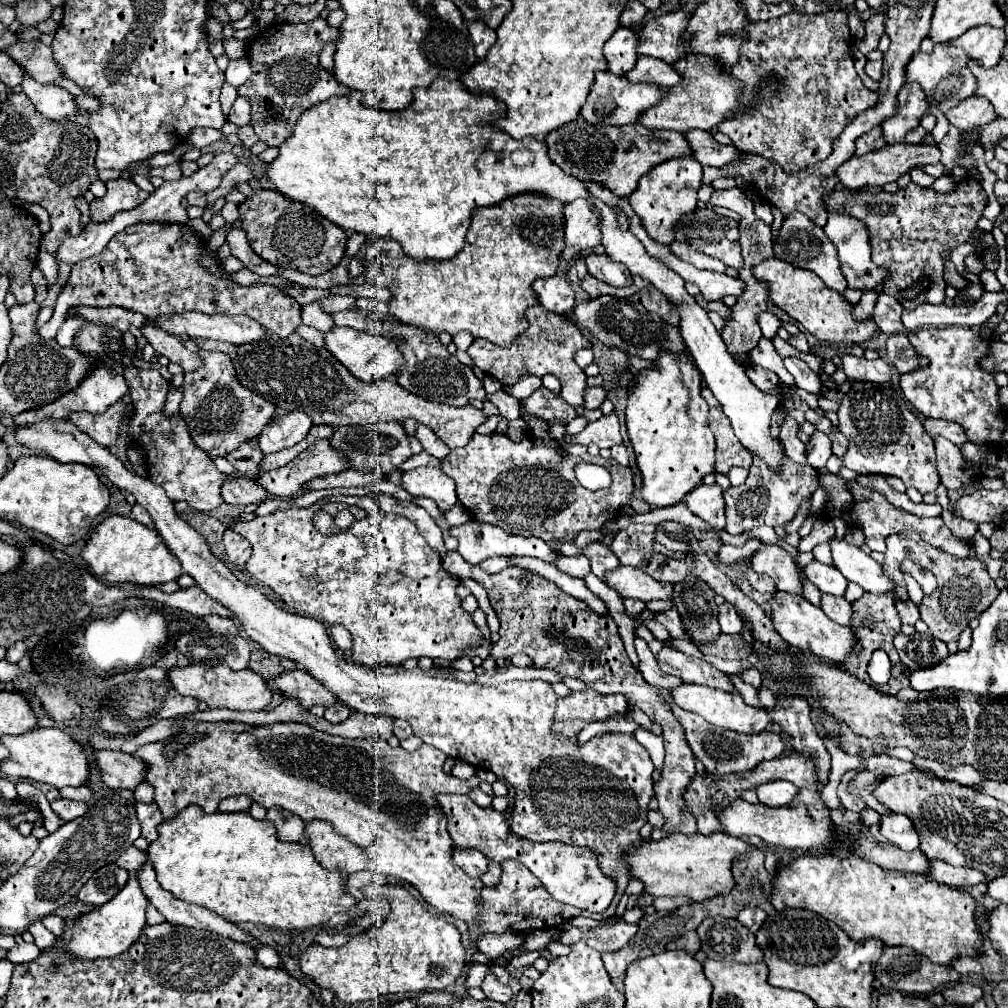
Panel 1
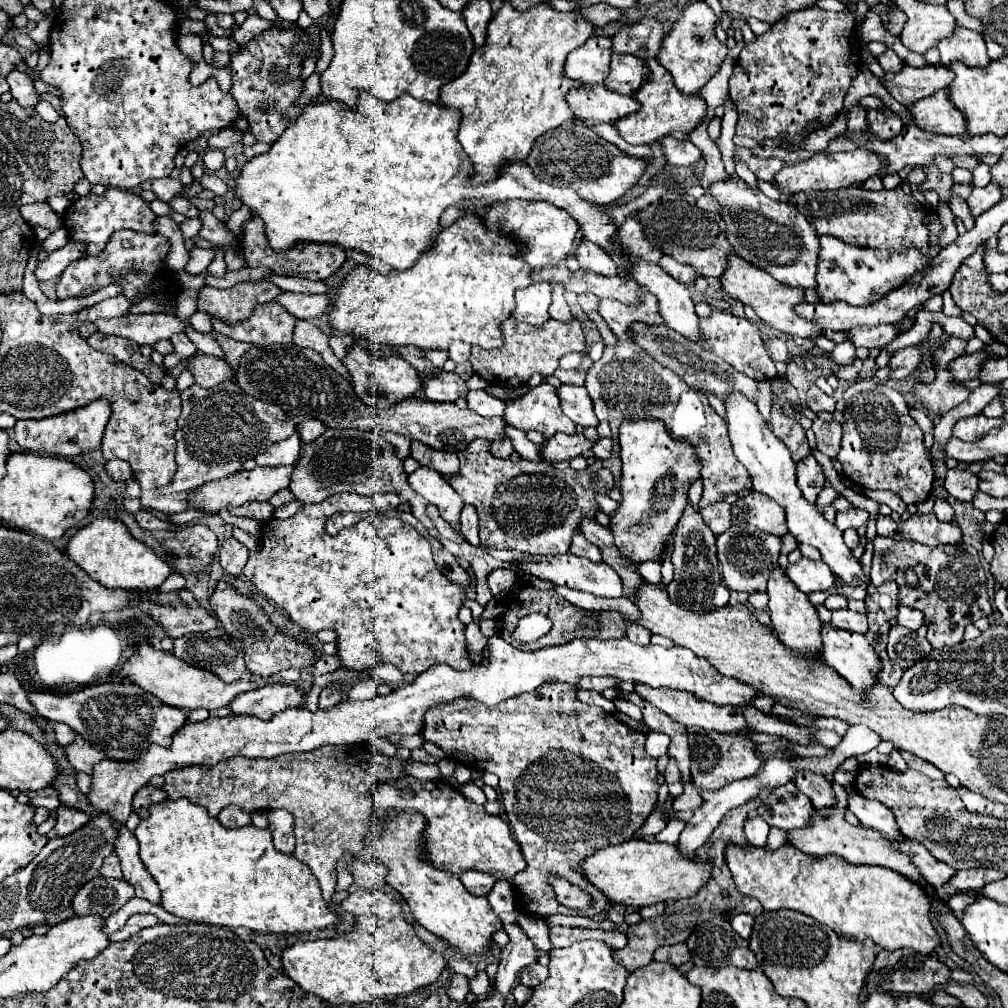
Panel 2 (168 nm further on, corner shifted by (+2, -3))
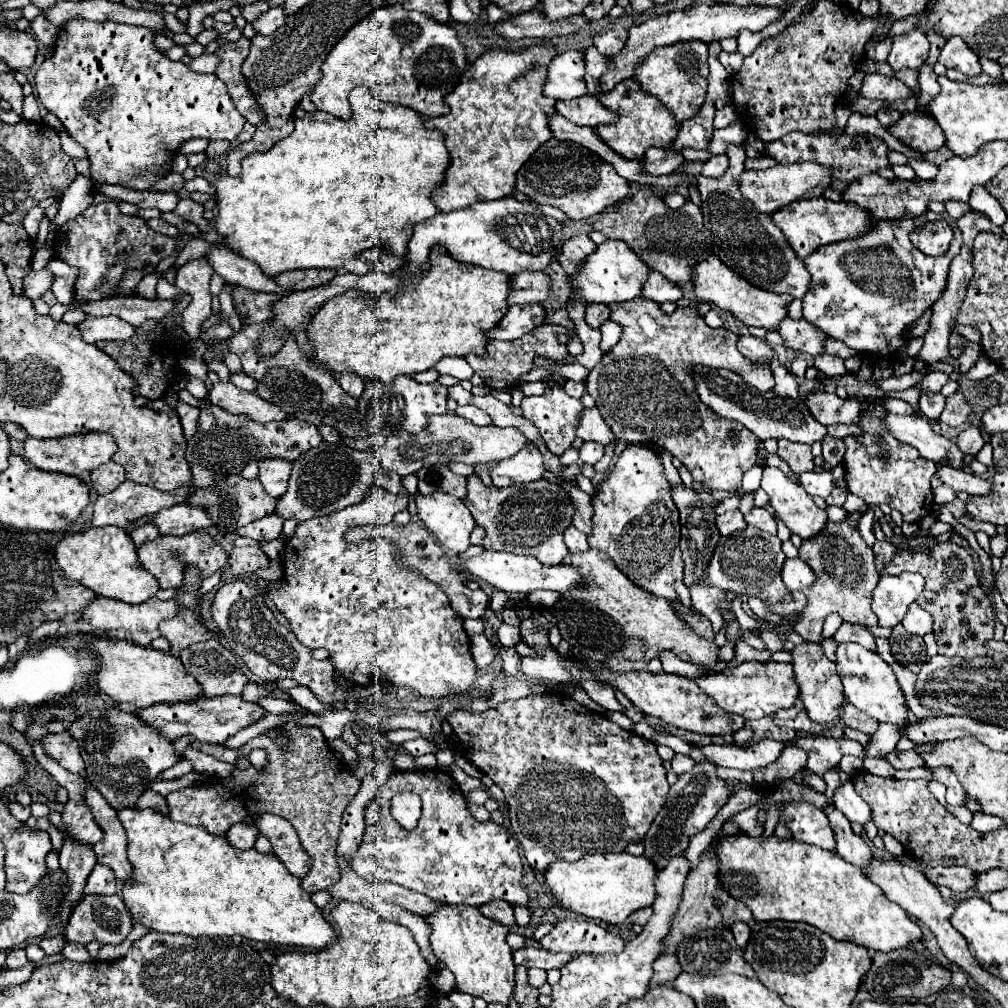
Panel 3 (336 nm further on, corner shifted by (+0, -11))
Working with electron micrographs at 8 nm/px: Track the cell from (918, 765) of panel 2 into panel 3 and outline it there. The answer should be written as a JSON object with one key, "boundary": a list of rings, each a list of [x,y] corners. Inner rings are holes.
{"boundary":[[[892,751],[890,755],[886,755],[886,759],[888,759],[896,769],[914,769],[914,767],[924,767],[922,757],[918,757],[914,751],[904,751],[904,753],[896,753],[896,751]]]}

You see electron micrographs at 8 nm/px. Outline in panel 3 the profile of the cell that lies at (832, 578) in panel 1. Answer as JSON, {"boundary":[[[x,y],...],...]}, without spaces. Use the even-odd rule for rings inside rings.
{"boundary":[[[786,559],[782,567],[782,581],[790,591],[804,591],[810,589],[818,577],[814,575],[812,567],[802,563],[800,559]]]}

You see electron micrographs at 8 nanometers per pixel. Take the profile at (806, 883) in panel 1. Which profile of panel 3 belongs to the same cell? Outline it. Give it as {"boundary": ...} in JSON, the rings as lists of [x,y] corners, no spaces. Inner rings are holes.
{"boundary":[[[736,835],[736,837],[724,837],[718,839],[716,853],[720,857],[720,883],[724,889],[746,903],[756,921],[802,921],[808,925],[814,925],[828,933],[834,939],[852,941],[858,945],[864,945],[874,951],[894,951],[894,949],[906,949],[912,943],[922,939],[922,931],[918,923],[896,903],[888,901],[878,885],[874,885],[862,869],[856,865],[846,863],[836,851],[824,851],[816,845],[798,843],[794,839],[776,839],[774,835],[768,839],[750,837],[750,835]]]}

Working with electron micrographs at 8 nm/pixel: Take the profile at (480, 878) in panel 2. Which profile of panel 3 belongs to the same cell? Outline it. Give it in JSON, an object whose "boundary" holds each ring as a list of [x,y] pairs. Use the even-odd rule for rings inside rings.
{"boundary":[[[490,901],[490,905],[480,905],[480,913],[494,919],[494,921],[500,921],[502,925],[508,925],[508,927],[516,925],[514,909],[506,901]]]}

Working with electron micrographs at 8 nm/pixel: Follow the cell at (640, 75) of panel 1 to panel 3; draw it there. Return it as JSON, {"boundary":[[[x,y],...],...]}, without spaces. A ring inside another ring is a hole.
{"boundary":[[[588,47],[584,51],[584,59],[586,59],[586,83],[588,83],[588,93],[596,95],[598,87],[600,87],[600,77],[610,69],[610,61],[608,57],[596,53],[596,47]]]}

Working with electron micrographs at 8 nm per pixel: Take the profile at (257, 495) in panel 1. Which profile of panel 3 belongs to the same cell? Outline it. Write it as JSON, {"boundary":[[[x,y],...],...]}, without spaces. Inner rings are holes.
{"boundary":[[[272,513],[268,517],[256,519],[244,527],[240,527],[238,535],[250,537],[254,541],[274,541],[274,539],[282,537],[282,517]]]}

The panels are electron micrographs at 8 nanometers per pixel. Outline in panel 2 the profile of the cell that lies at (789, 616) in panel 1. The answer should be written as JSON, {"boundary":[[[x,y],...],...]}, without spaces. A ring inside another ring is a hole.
{"boundary":[[[822,625],[822,639],[824,639],[824,647],[822,647],[822,661],[826,665],[830,665],[840,677],[844,677],[848,681],[850,687],[854,687],[856,691],[870,691],[872,687],[878,685],[878,675],[882,671],[882,663],[878,653],[874,651],[874,647],[866,641],[864,635],[860,633],[852,633],[852,631],[842,631],[842,629],[834,629],[832,625]]]}

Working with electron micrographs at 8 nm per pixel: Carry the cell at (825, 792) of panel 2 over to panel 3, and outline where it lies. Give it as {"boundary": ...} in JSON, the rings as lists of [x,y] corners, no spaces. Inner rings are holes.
{"boundary":[[[828,805],[824,809],[824,813],[826,813],[830,827],[834,831],[834,837],[836,837],[836,853],[844,861],[858,865],[858,867],[864,867],[872,859],[872,851],[870,851],[868,843],[864,843],[862,837],[852,831],[850,821],[834,805]]]}

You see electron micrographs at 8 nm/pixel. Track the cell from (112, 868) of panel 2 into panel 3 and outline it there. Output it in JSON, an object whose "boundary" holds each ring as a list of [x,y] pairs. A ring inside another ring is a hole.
{"boundary":[[[96,863],[88,883],[84,887],[84,893],[96,893],[96,895],[112,895],[118,891],[118,881],[116,875],[112,873],[112,869],[108,869],[108,865],[100,865]]]}

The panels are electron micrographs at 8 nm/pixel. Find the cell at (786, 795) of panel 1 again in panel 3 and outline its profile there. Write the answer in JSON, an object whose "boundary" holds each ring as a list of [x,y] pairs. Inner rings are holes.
{"boundary":[[[784,801],[782,805],[786,807],[782,807],[778,823],[786,825],[796,841],[818,845],[820,849],[834,849],[834,833],[822,809],[806,801]]]}

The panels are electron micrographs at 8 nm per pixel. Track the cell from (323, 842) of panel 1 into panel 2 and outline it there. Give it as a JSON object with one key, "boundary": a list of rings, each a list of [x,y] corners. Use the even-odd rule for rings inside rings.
{"boundary":[[[354,859],[350,869],[354,875],[354,883],[360,889],[366,889],[366,891],[382,891],[384,889],[386,875],[388,875],[388,869],[384,865],[376,865],[376,863],[362,865],[362,861]]]}

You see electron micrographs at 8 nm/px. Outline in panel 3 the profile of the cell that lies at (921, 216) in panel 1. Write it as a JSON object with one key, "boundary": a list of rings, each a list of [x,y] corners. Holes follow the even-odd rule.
{"boundary":[[[824,197],[794,201],[792,205],[786,205],[776,213],[772,213],[772,219],[788,237],[796,255],[802,259],[826,243],[862,237],[864,233],[870,233],[872,229],[876,229],[876,221],[872,221],[872,217],[868,217],[868,213],[860,209],[860,205],[852,205],[846,201],[830,201]]]}

